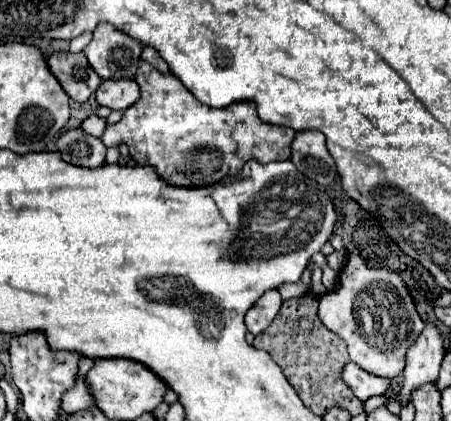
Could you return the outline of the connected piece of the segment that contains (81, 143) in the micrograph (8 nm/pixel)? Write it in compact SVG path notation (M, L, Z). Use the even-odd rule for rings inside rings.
M82 127L64 131L56 143L64 161L82 167L98 167L104 163L106 147L98 137L88 135Z

